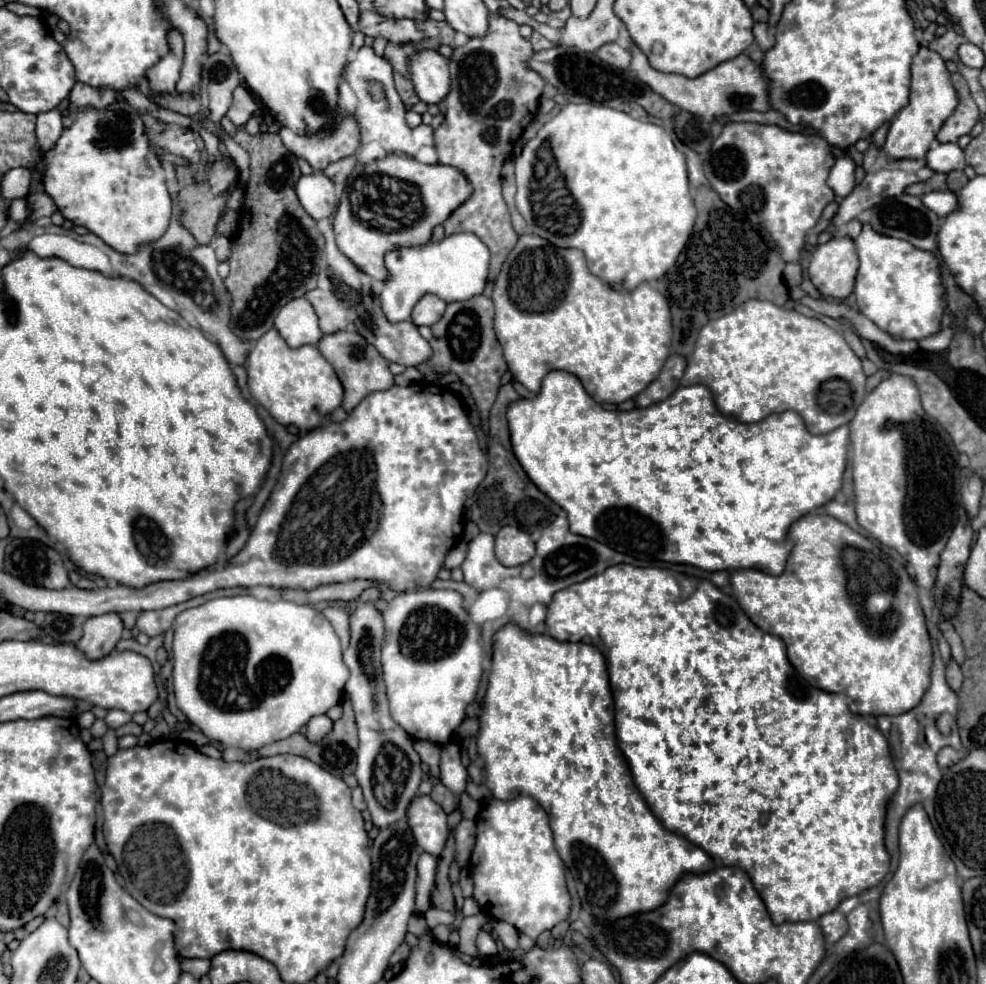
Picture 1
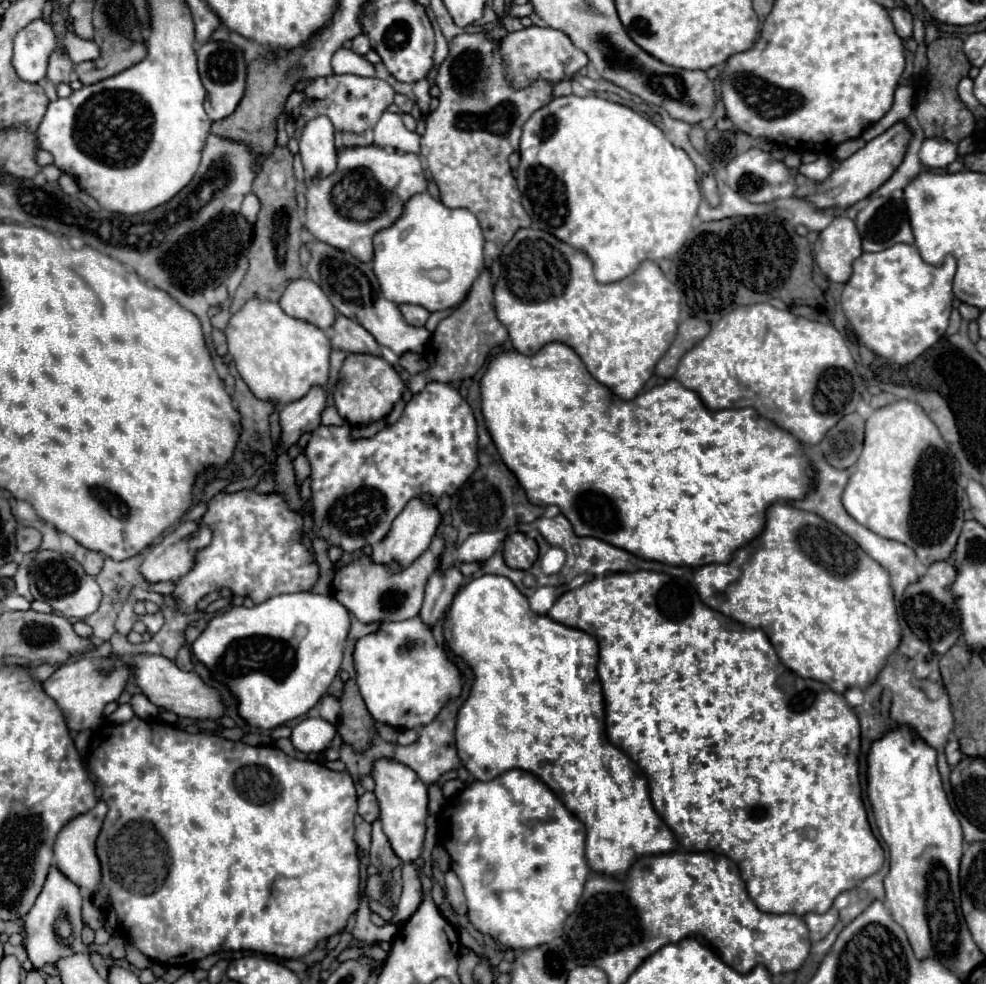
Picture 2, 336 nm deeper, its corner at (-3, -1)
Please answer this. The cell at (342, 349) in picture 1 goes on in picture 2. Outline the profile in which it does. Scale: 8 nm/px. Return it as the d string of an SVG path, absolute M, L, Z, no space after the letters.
M348 354L338 376L338 384L334 388L334 406L338 408L340 416L352 424L370 424L394 408L394 404L400 400L404 390L404 382L400 374L394 370L390 362L386 362L382 356L374 354Z

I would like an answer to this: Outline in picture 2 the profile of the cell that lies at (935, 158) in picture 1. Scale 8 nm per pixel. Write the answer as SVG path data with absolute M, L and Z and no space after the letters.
M926 138L920 148L920 162L928 168L946 168L958 158L958 146L942 138Z

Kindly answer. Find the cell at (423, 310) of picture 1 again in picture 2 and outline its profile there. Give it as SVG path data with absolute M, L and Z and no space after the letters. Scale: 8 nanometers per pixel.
M400 304L400 312L402 316L406 316L406 322L408 324L414 324L414 326L424 326L430 312L422 306L412 306L412 304Z

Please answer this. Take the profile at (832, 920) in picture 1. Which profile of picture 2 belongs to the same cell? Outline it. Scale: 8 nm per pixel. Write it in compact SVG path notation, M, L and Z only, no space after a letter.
M830 908L824 914L806 914L804 916L808 928L810 928L810 938L812 942L818 942L822 938L828 936L828 932L834 928L834 924L838 922L838 910Z

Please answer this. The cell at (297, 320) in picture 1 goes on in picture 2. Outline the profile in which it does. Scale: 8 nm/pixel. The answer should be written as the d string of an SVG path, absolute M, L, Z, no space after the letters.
M294 280L294 284L290 284L290 288L284 292L280 308L288 316L310 322L322 330L330 328L336 316L328 296L312 280Z

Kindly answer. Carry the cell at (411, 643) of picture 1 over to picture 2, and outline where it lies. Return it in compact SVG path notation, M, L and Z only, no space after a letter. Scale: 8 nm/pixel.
M420 616L400 620L400 622L382 622L382 626L360 638L354 648L354 664L356 664L356 682L360 686L360 694L368 706L368 712L382 724L388 724L396 730L422 728L430 724L440 710L454 698L462 694L464 676L448 658L448 652L434 640L432 628L422 622Z

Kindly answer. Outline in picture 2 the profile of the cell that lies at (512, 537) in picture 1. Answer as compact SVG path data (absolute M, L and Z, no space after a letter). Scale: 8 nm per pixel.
M516 530L506 536L502 558L510 568L528 570L538 558L538 546L530 536Z

